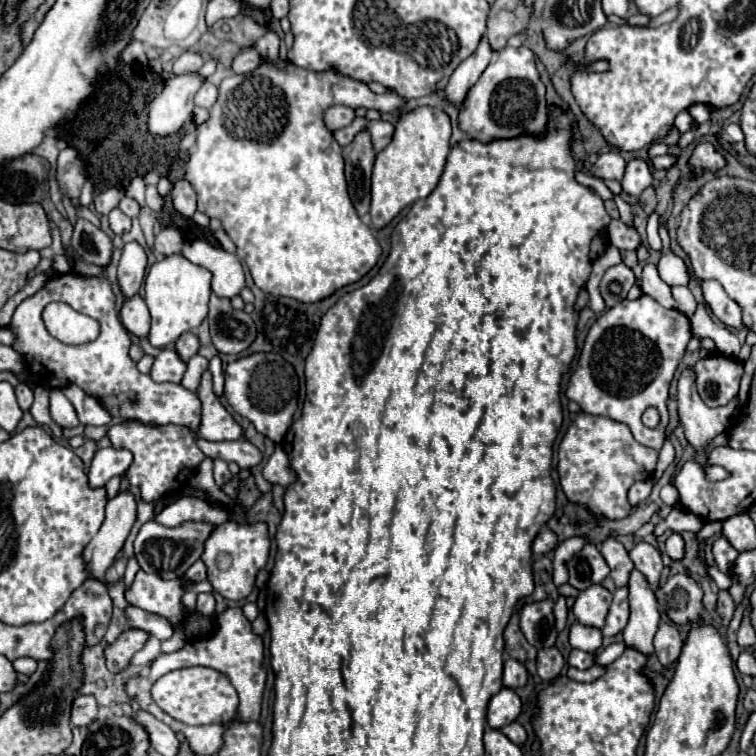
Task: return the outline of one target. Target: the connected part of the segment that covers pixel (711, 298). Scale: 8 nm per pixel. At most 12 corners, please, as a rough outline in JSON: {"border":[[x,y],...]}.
{"border":[[719,282],[701,284],[709,310],[729,328],[741,328],[741,308]]}

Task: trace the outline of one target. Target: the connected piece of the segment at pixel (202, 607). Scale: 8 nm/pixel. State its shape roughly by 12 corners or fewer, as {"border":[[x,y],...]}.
{"border":[[199,594],[197,612],[215,612],[213,594]]}

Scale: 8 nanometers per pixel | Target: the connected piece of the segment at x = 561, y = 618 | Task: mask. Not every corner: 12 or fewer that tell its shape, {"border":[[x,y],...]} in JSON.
{"border":[[566,598],[554,603],[555,627],[562,631],[567,624]]}

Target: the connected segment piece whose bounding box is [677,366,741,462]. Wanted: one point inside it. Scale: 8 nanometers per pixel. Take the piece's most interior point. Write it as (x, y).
(701, 423)

